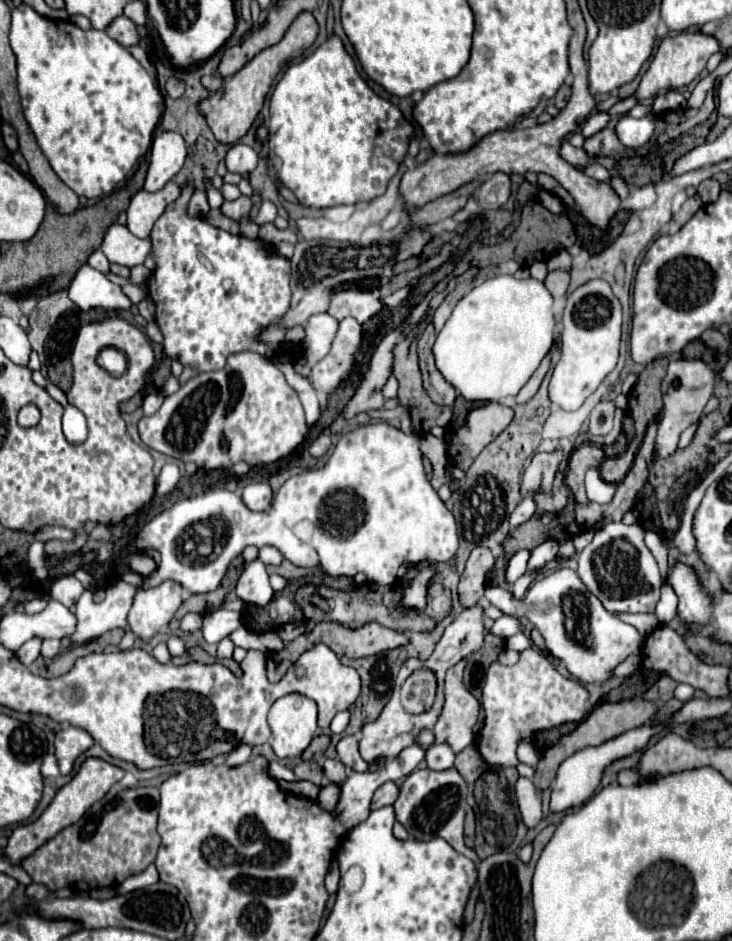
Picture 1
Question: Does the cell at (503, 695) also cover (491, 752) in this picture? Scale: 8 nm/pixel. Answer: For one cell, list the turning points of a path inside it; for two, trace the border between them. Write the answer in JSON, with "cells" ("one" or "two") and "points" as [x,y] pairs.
{"cells":"one","points":[[505,737],[496,756]]}

